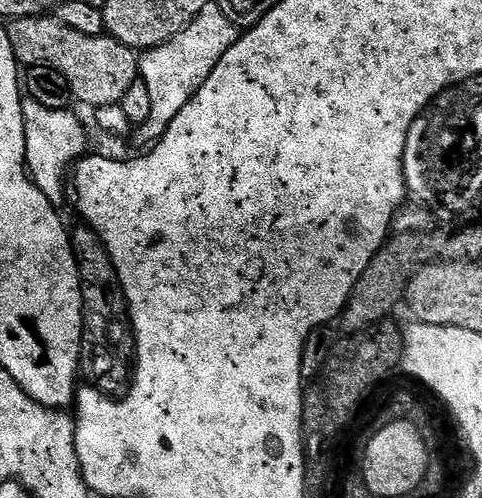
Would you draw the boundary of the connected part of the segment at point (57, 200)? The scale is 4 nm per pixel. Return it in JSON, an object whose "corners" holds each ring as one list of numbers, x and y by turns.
{"corners":[[29,97,24,99,22,105,28,174,57,209,63,208,64,198,67,195,69,198,70,195,68,184,70,168,79,163,90,151,88,135,73,111,72,109,52,111]]}

